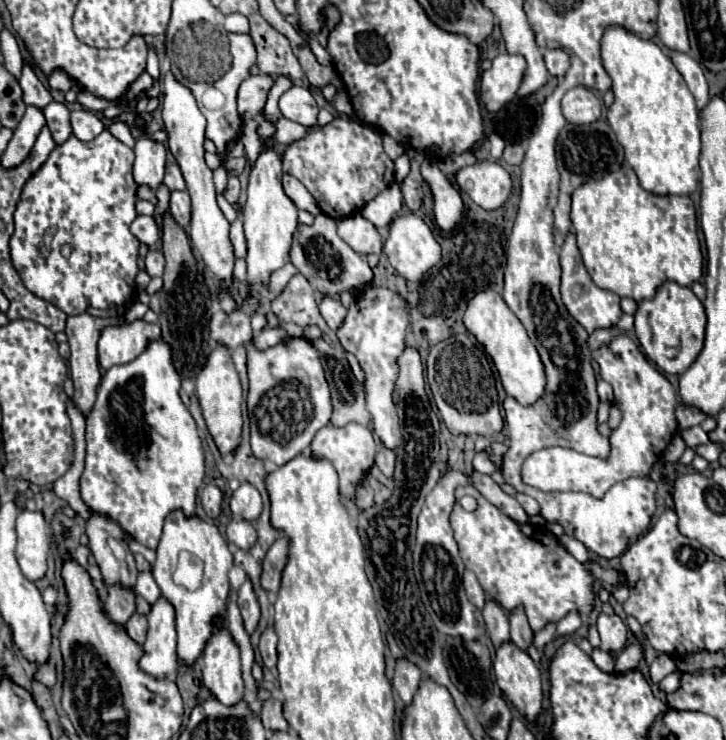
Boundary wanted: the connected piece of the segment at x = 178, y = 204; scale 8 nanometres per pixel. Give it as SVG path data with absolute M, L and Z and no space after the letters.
M173 191L169 211L171 211L173 219L187 231L189 221L191 221L191 197L189 197L189 193L187 191Z

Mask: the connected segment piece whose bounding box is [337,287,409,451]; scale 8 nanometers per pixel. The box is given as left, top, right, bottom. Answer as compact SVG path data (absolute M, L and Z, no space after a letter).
M369 287L365 293L361 293L355 303L349 307L349 313L337 331L337 337L345 351L353 353L365 375L365 391L367 391L367 409L371 413L373 425L375 425L375 435L381 439L381 443L395 451L397 445L401 445L401 429L399 429L399 419L393 403L393 387L397 379L397 357L405 349L405 335L409 327L409 311L405 307L405 301L389 291L389 289L377 289Z

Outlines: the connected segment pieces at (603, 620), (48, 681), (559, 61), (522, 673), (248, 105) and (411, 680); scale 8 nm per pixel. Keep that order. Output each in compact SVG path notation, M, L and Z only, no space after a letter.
M601 613L597 619L597 629L601 635L601 649L617 655L627 645L627 625L619 615Z
M45 663L45 665L39 665L37 667L37 675L35 675L39 681L43 681L47 687L53 687L55 685L55 667L51 663Z
M547 49L543 51L545 63L547 63L547 71L555 77L563 77L569 69L569 55L561 49Z
M513 641L499 645L493 661L497 685L507 695L507 699L533 721L541 711L541 671L529 653L517 649Z
M251 75L249 79L245 79L239 87L239 115L249 121L249 119L257 119L265 107L267 101L267 93L273 87L275 79L269 75Z
M397 659L397 665L395 665L395 677L393 677L393 687L395 691L399 693L399 697L403 699L405 705L411 703L415 691L417 691L417 685L421 681L421 671L409 661L409 659Z

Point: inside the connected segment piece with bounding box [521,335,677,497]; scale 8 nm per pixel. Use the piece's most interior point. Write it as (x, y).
(647, 400)

